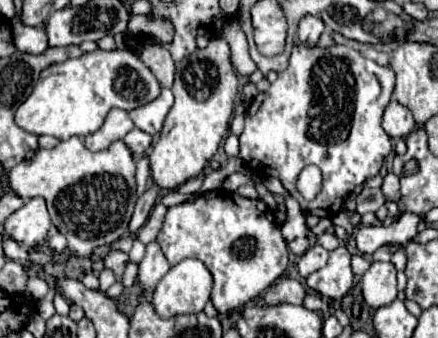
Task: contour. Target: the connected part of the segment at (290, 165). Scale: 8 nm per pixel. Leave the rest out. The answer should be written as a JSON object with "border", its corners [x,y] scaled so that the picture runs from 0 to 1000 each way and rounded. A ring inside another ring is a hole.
{"border":[[[678,130],[660,172],[660,195],[646,213],[637,213],[637,231],[614,254],[610,272],[587,278],[587,290],[573,302],[564,325],[559,385],[546,402],[550,414],[546,473],[555,473],[559,491],[596,527],[605,521],[637,527],[701,633],[728,645],[760,645],[779,621],[779,604],[811,550],[865,515],[874,473],[897,444],[893,408],[870,379],[870,343],[874,343],[874,320],[865,308],[870,249],[856,219],[838,213],[833,195],[838,195],[833,172],[824,172],[811,148],[792,136],[760,130],[751,142],[728,142],[728,136],[705,142]],[[705,485],[724,491],[737,521],[737,550],[733,568],[719,580],[719,592],[696,592],[674,550],[687,503]]]}

